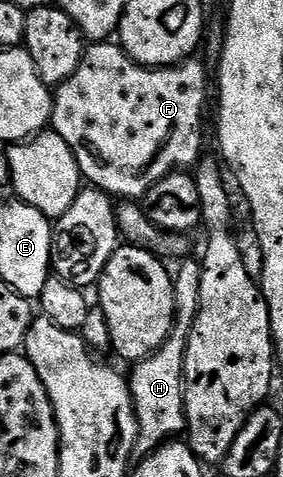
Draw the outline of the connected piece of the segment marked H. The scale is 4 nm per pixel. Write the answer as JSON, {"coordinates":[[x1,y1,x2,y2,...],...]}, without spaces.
{"coordinates":[[188,258,180,269,175,269,176,285,176,327,166,338,166,342,154,354,139,361,130,375,132,401,136,407,136,421,140,433,136,439,137,457,151,456,157,448,169,443,173,438,185,431,184,419,184,359,188,349,188,333,196,321,196,312,200,309,200,287,202,274,200,260]]}

